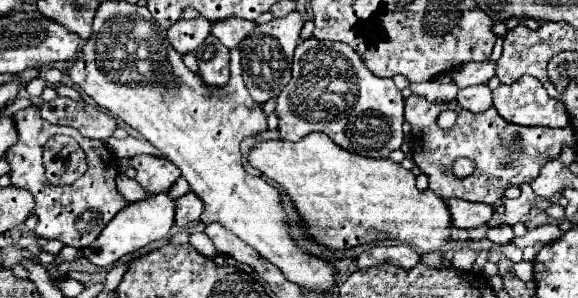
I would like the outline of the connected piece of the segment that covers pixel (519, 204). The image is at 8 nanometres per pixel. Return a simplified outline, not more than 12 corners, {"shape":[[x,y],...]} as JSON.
{"shape":[[528,183],[518,199],[504,199],[508,203],[502,215],[494,215],[488,223],[514,225],[524,221],[530,213],[536,195]]}

